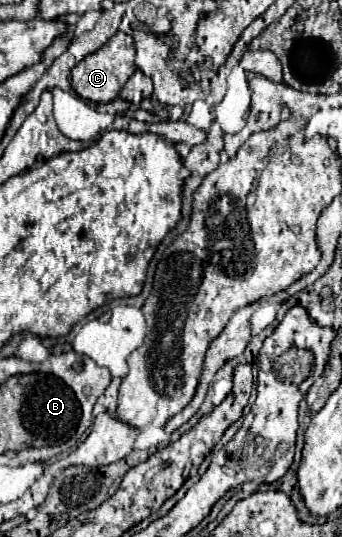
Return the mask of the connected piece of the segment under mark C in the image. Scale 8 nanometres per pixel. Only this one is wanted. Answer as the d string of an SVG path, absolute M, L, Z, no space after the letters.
M122 31L114 33L108 43L104 47L100 47L98 51L86 55L74 69L72 69L72 89L88 101L94 103L108 103L114 101L120 93L120 89L124 87L124 83L130 79L130 75L136 71L134 65L134 39Z

